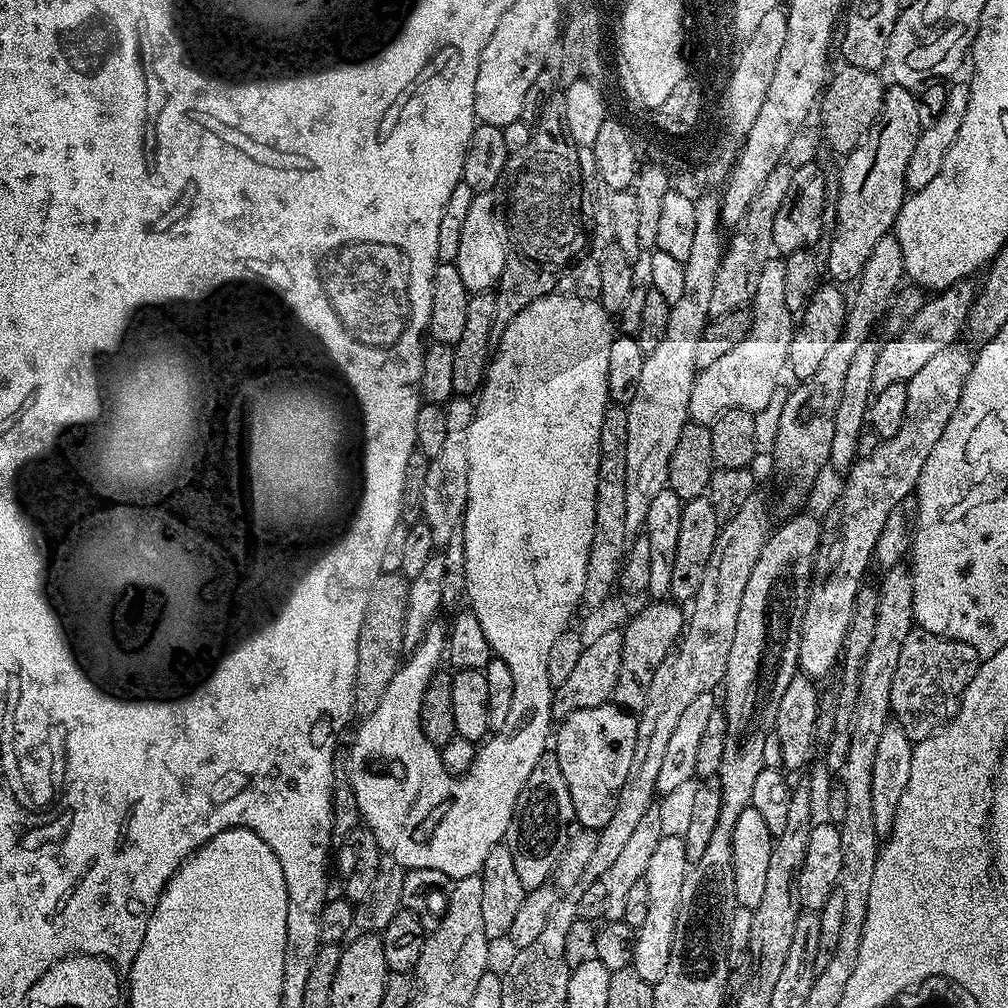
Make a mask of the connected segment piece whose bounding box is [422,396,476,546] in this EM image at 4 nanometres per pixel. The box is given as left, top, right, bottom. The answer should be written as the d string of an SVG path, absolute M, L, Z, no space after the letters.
M456 396L446 405L446 439L442 450L428 460L426 482L422 486L422 520L430 526L434 534L434 542L438 546L445 546L450 536L461 527L464 519L464 507L468 501L468 471L470 458L468 457L468 431L470 422L474 422L476 405L467 396Z

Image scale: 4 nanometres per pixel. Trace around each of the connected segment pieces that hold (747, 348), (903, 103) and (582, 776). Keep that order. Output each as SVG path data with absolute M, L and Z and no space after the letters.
M769 258L766 266L762 266L762 275L758 277L758 290L754 290L750 301L752 310L752 325L750 330L740 341L731 345L717 360L712 360L708 365L701 367L696 373L694 390L690 390L689 417L697 424L711 425L726 410L746 410L750 413L761 412L774 398L774 394L781 387L780 375L785 375L790 354L790 342L794 331L794 314L786 310L786 270L784 260Z
M888 86L884 90L882 110L857 148L843 157L840 193L835 193L836 222L828 244L826 272L833 281L855 281L866 266L866 258L882 237L893 231L898 210L906 199L906 166L918 146L922 129L918 122L918 102L913 89Z
M607 702L561 719L555 732L554 751L558 766L562 766L562 778L566 778L566 786L570 786L570 802L574 802L577 825L593 830L604 828L606 822L614 818L622 786L630 780L632 766L637 763L637 717L617 703Z

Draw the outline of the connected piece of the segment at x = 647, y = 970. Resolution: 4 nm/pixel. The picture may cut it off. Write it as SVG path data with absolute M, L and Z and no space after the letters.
M665 836L658 842L653 857L650 858L644 879L648 885L648 913L642 925L637 929L635 958L632 965L639 975L650 985L656 985L670 960L673 948L673 934L676 929L677 914L682 896L682 884L690 867L685 852L685 842L680 836Z

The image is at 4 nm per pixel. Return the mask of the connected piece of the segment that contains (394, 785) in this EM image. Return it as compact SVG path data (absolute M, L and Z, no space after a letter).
M429 624L422 643L396 669L390 686L386 686L386 694L382 694L382 702L378 702L378 710L359 721L360 729L352 740L346 767L358 798L360 819L377 840L381 853L394 857L406 870L442 870L455 882L477 875L486 862L486 854L507 837L522 786L526 786L530 770L538 766L538 758L516 756L516 748L508 748L508 760L473 764L476 772L465 772L462 776L451 776L446 766L442 766L438 749L429 742L420 725L420 703L447 651L447 631L439 624Z

